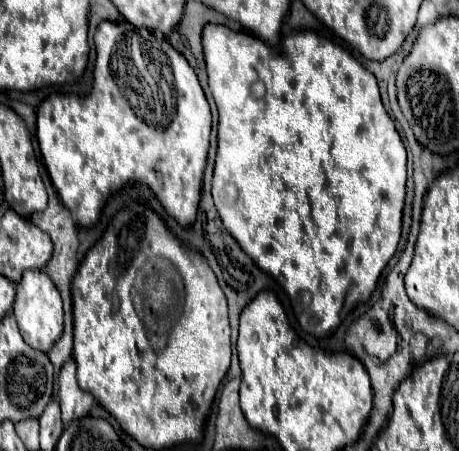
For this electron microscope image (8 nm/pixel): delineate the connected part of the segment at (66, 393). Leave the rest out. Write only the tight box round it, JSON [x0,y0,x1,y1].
[58,359,94,423]

